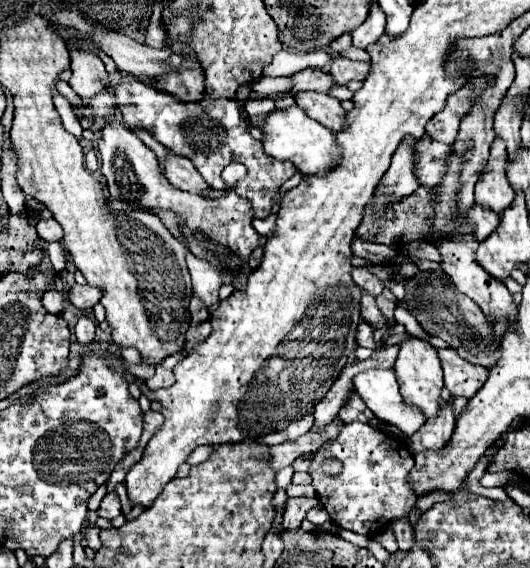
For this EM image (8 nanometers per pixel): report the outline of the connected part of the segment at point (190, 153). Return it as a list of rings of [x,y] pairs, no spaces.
[[[120,72],[109,74],[108,81],[108,87],[115,86],[117,106],[122,112],[124,124],[130,130],[150,132],[170,152],[192,160],[192,164],[210,188],[226,190],[226,184],[220,178],[224,166],[228,166],[230,162],[242,162],[248,174],[232,190],[238,192],[238,196],[248,198],[252,202],[254,218],[266,218],[272,208],[274,192],[288,178],[298,174],[296,166],[290,160],[276,160],[268,156],[262,148],[262,142],[252,138],[252,134],[248,132],[248,120],[242,118],[242,108],[236,100],[204,98],[198,102],[182,102],[176,96],[168,92],[158,92],[156,88],[147,86],[135,78],[124,78]]]

